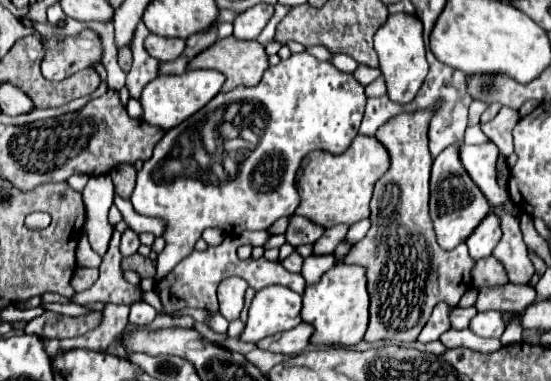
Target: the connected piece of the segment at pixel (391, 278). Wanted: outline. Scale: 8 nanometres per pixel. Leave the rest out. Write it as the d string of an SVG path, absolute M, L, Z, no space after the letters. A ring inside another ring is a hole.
M418 110L416 114L400 114L392 120L388 120L378 132L378 142L388 150L390 154L390 168L388 172L376 182L374 196L370 202L370 230L358 244L352 246L352 250L346 254L344 264L356 264L366 268L366 280L368 280L368 294L370 294L370 324L366 330L364 340L366 342L378 342L378 340L402 340L402 342L416 342L418 334L426 326L432 308L438 302L446 302L452 308L460 302L462 294L470 288L470 268L474 266L474 260L468 254L468 246L460 244L454 250L442 250L436 244L430 212L428 212L428 198L430 198L430 168L432 168L432 156L428 150L428 124L430 124L430 112Z

